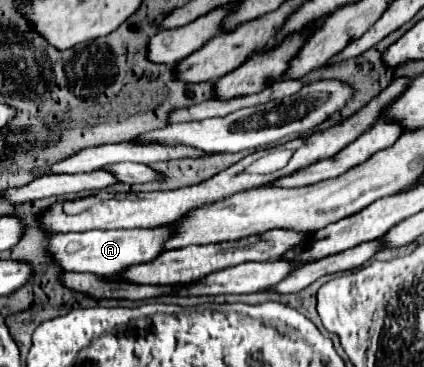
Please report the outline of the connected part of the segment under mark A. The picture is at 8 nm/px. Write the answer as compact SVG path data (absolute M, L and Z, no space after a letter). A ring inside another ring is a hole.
M163 226L151 230L89 230L79 234L55 234L47 240L47 254L51 256L53 264L61 268L61 272L89 272L97 276L109 276L159 256L167 236L169 230Z

